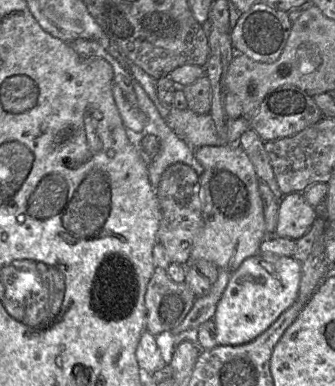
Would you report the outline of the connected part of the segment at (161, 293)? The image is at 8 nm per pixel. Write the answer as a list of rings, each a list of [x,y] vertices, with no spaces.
[[[156,267],[145,294],[145,329],[154,336],[173,331],[192,309],[195,299],[185,282],[172,281],[165,269]]]

